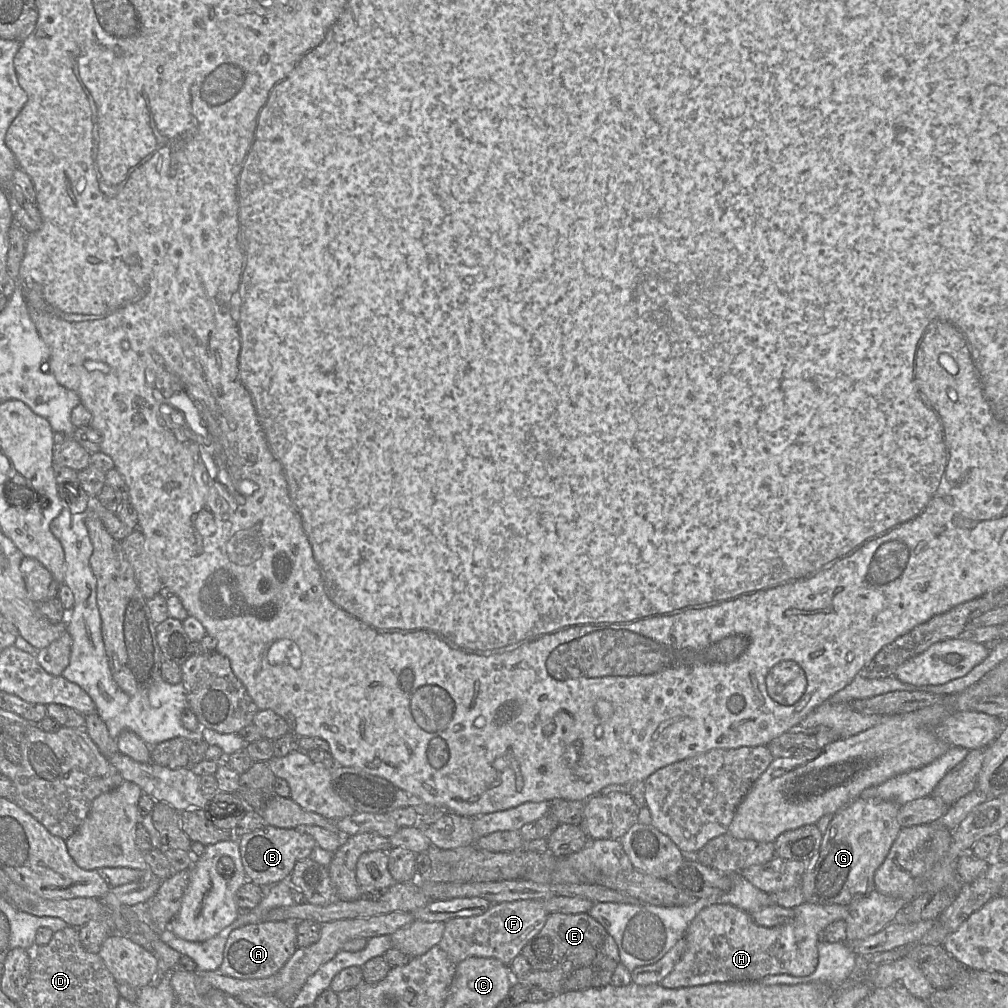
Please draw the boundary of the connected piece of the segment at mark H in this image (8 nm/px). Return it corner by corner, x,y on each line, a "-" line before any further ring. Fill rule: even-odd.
804,902
794,908
792,920
765,927
754,922
751,914
729,904
713,904
702,909
686,933
686,948
673,970
659,983
675,989
716,982
759,981
777,974
808,976
818,963
817,944
824,929
835,921
847,920
848,907
822,906

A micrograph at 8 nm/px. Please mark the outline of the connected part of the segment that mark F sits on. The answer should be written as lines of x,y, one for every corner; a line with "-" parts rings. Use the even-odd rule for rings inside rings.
517,900
492,904
481,915
453,918
445,922
439,946
455,964
469,957
483,957
498,959
509,967
525,944
543,928
548,915
544,900

